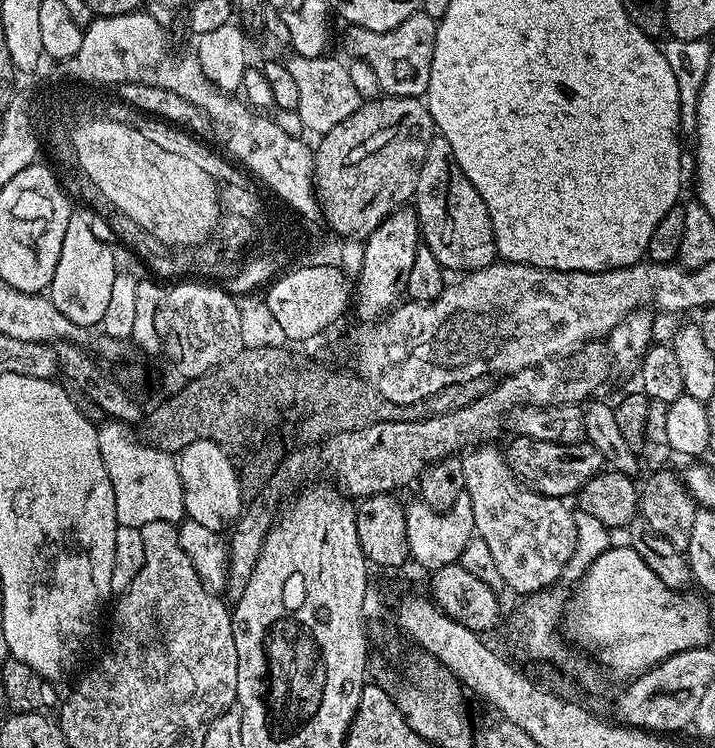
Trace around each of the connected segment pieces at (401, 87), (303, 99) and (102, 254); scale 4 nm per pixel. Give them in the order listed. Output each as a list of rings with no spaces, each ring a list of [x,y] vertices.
[[[421,10],[406,18],[406,22],[394,26],[394,30],[375,32],[365,28],[349,27],[348,33],[344,36],[344,44],[348,47],[349,57],[366,62],[374,70],[381,93],[420,98],[428,91],[437,23],[437,20]]]
[[[291,55],[286,62],[288,71],[294,77],[298,87],[297,112],[305,129],[310,133],[321,136],[336,125],[340,125],[350,114],[360,108],[362,99],[355,90],[350,79],[347,65],[331,56],[302,57]]]
[[[73,214],[66,226],[66,238],[62,238],[58,266],[50,285],[50,299],[62,314],[66,314],[66,318],[70,318],[70,322],[89,330],[95,329],[102,322],[102,314],[106,314],[117,271],[115,254],[100,241],[91,222],[83,220],[80,214]]]

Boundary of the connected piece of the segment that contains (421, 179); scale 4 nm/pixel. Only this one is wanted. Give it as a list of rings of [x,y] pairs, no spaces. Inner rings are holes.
[[[433,135],[426,150],[426,158],[418,174],[414,207],[420,220],[422,244],[429,248],[443,269],[449,273],[467,274],[497,263],[490,210],[486,210],[486,202],[482,202],[482,194],[474,190],[470,178],[462,174],[454,158],[454,150],[450,150],[450,142],[446,142],[442,135]]]

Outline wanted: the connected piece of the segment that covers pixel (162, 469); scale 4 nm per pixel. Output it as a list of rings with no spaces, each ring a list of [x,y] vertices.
[[[104,422],[97,427],[98,450],[102,450],[102,462],[106,462],[106,474],[110,474],[110,486],[114,486],[114,510],[117,525],[141,528],[150,522],[170,522],[179,525],[185,519],[183,486],[177,468],[177,457],[171,452],[151,448],[143,439],[132,437],[133,429],[119,422]]]

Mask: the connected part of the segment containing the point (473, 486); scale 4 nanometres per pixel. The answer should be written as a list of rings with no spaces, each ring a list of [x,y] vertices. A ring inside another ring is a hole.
[[[476,446],[465,451],[462,456],[462,474],[464,490],[470,494],[470,506],[474,506],[475,535],[486,542],[490,555],[498,565],[498,574],[502,574],[505,585],[527,590],[545,589],[555,585],[563,574],[564,567],[576,554],[578,525],[573,509],[568,509],[563,499],[555,496],[543,496],[532,488],[526,488],[520,479],[510,470],[505,453],[496,446]]]

